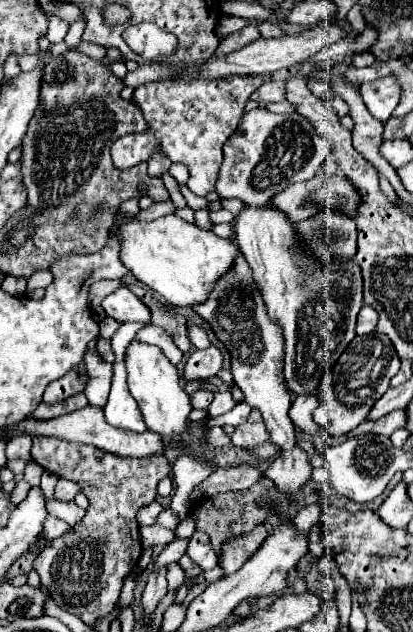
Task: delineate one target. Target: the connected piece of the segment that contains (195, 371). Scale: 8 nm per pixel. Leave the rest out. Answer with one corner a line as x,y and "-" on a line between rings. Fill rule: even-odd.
209,347
205,351
195,351
193,355
189,355
185,367
183,367
183,379
185,381
193,381
193,379
209,379
215,377
221,369
223,363
223,355
217,347

